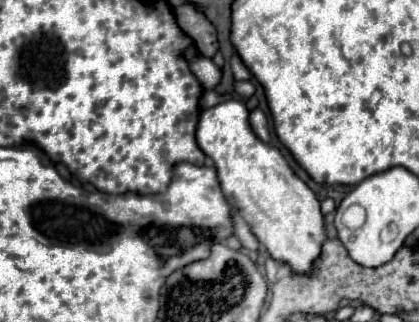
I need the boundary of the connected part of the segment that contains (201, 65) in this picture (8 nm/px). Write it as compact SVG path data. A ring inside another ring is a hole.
M189 47L189 49L185 51L185 57L189 59L193 73L197 75L197 79L201 81L201 85L203 85L205 89L213 89L213 87L219 83L221 71L217 69L217 65L215 65L211 59L207 59L207 57L197 57L197 49L195 49L195 47Z

